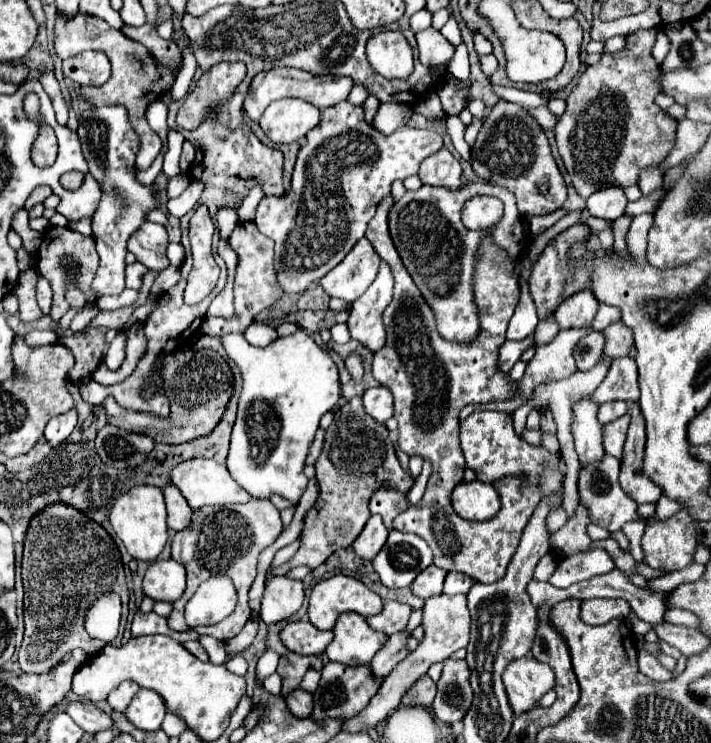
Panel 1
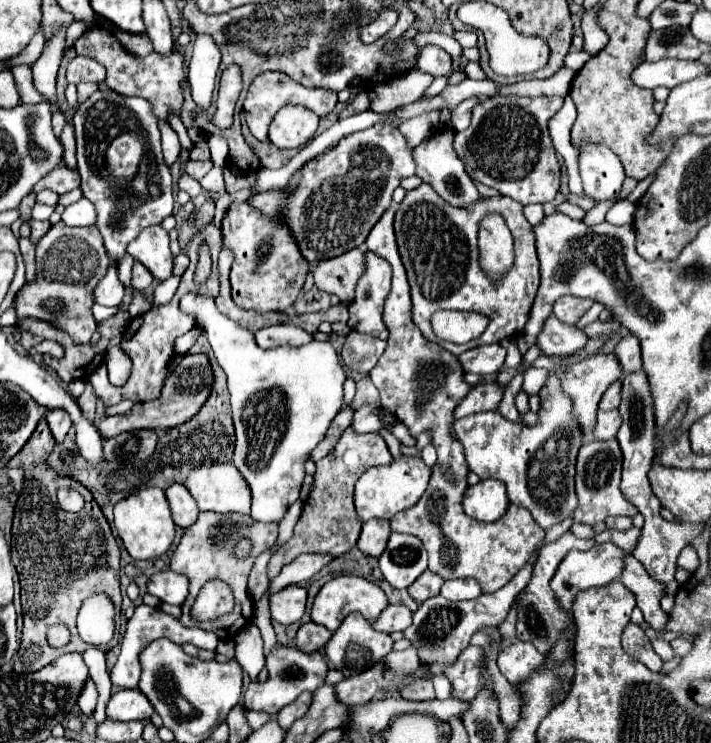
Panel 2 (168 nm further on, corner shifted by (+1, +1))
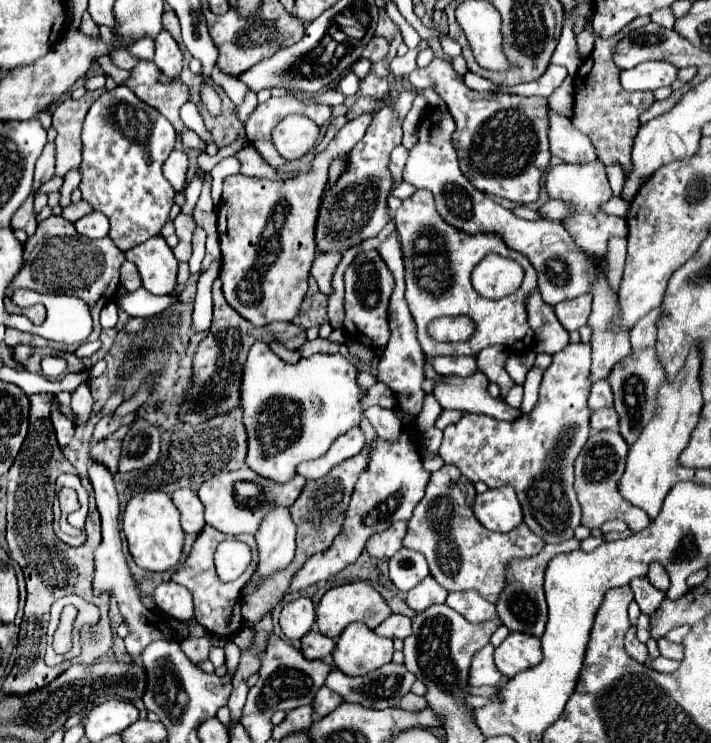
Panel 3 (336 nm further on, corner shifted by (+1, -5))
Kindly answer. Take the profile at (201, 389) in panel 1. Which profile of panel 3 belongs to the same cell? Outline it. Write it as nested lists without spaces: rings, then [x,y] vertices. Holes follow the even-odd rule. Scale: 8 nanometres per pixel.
[[[121,426],[111,438],[93,444],[89,450],[89,460],[105,466],[111,474],[117,474],[117,460],[121,456],[121,442],[125,434],[127,434],[127,426]]]

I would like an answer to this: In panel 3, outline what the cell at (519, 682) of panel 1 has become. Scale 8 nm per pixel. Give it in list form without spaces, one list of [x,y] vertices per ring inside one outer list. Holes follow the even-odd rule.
[[[509,632],[509,636],[495,648],[495,664],[505,678],[535,666],[541,662],[541,642],[531,634]]]

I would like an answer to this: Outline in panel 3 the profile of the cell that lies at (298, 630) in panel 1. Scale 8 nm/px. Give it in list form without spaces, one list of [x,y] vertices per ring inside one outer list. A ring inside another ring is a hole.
[[[309,632],[301,640],[301,652],[309,660],[323,660],[325,656],[329,656],[333,652],[333,648],[335,648],[335,642],[319,632]]]

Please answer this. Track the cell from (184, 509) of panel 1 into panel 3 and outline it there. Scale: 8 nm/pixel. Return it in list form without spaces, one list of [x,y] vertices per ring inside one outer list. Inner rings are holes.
[[[181,488],[173,494],[173,504],[181,512],[181,526],[187,534],[199,534],[205,526],[203,518],[203,502],[189,488]]]

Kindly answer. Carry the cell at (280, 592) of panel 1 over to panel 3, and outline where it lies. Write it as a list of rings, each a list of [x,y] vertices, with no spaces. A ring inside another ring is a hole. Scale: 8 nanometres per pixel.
[[[295,598],[281,610],[281,630],[289,640],[301,640],[315,622],[315,606],[309,598]]]

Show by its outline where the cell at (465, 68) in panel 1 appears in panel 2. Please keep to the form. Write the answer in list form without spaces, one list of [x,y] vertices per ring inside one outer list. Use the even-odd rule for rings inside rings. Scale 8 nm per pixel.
[[[473,96],[461,102],[461,104],[452,112],[451,123],[453,124],[455,131],[465,130],[470,125],[472,110],[478,103],[479,98]]]

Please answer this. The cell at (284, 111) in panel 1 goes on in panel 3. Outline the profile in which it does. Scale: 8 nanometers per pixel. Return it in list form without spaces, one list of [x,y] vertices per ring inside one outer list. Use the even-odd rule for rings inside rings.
[[[287,116],[273,130],[273,144],[285,160],[305,156],[317,142],[319,126],[307,116]]]

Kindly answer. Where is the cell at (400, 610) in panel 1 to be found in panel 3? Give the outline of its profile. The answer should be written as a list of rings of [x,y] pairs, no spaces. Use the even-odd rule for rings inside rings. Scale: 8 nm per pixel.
[[[393,614],[389,616],[383,624],[379,624],[375,628],[375,632],[379,636],[387,636],[387,638],[401,638],[405,640],[409,634],[411,634],[411,618],[407,616],[401,616],[401,614]]]

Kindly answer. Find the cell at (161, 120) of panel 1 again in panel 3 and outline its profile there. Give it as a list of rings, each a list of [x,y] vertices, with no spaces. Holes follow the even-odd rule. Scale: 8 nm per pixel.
[[[173,150],[173,154],[169,154],[169,158],[163,164],[163,174],[171,182],[175,192],[185,190],[187,166],[189,166],[189,162],[187,162],[187,154],[183,150]]]

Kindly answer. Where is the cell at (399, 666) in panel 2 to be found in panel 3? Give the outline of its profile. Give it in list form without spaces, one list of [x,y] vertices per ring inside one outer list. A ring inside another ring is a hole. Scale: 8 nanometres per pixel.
[[[385,664],[381,668],[377,668],[375,672],[369,672],[365,676],[347,676],[341,670],[333,668],[329,672],[329,678],[325,680],[325,686],[335,690],[343,702],[359,702],[367,708],[395,708],[397,702],[411,690],[411,684],[415,682],[415,676],[405,668],[405,664]]]

